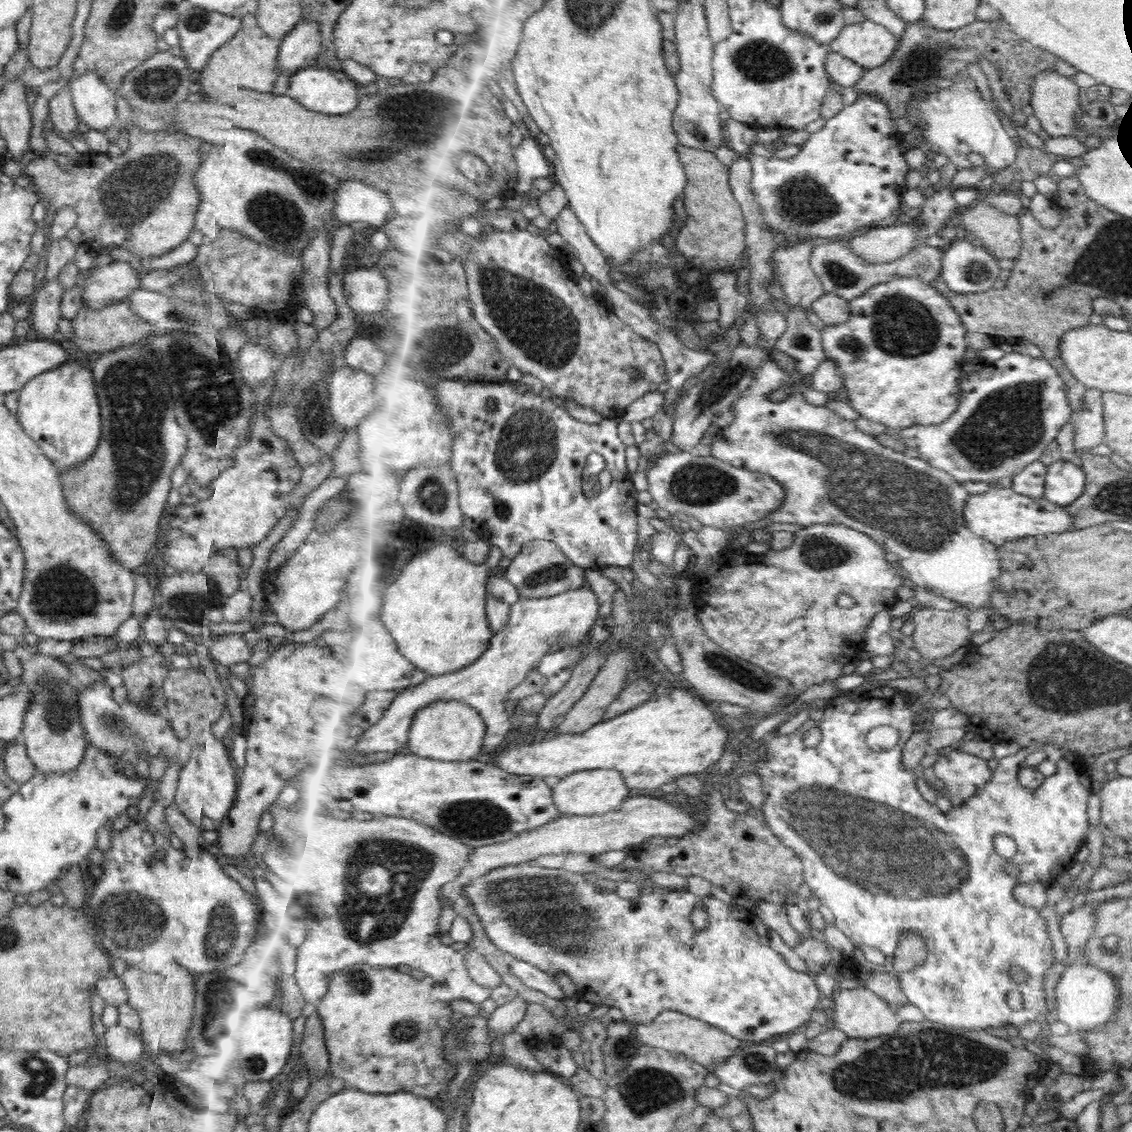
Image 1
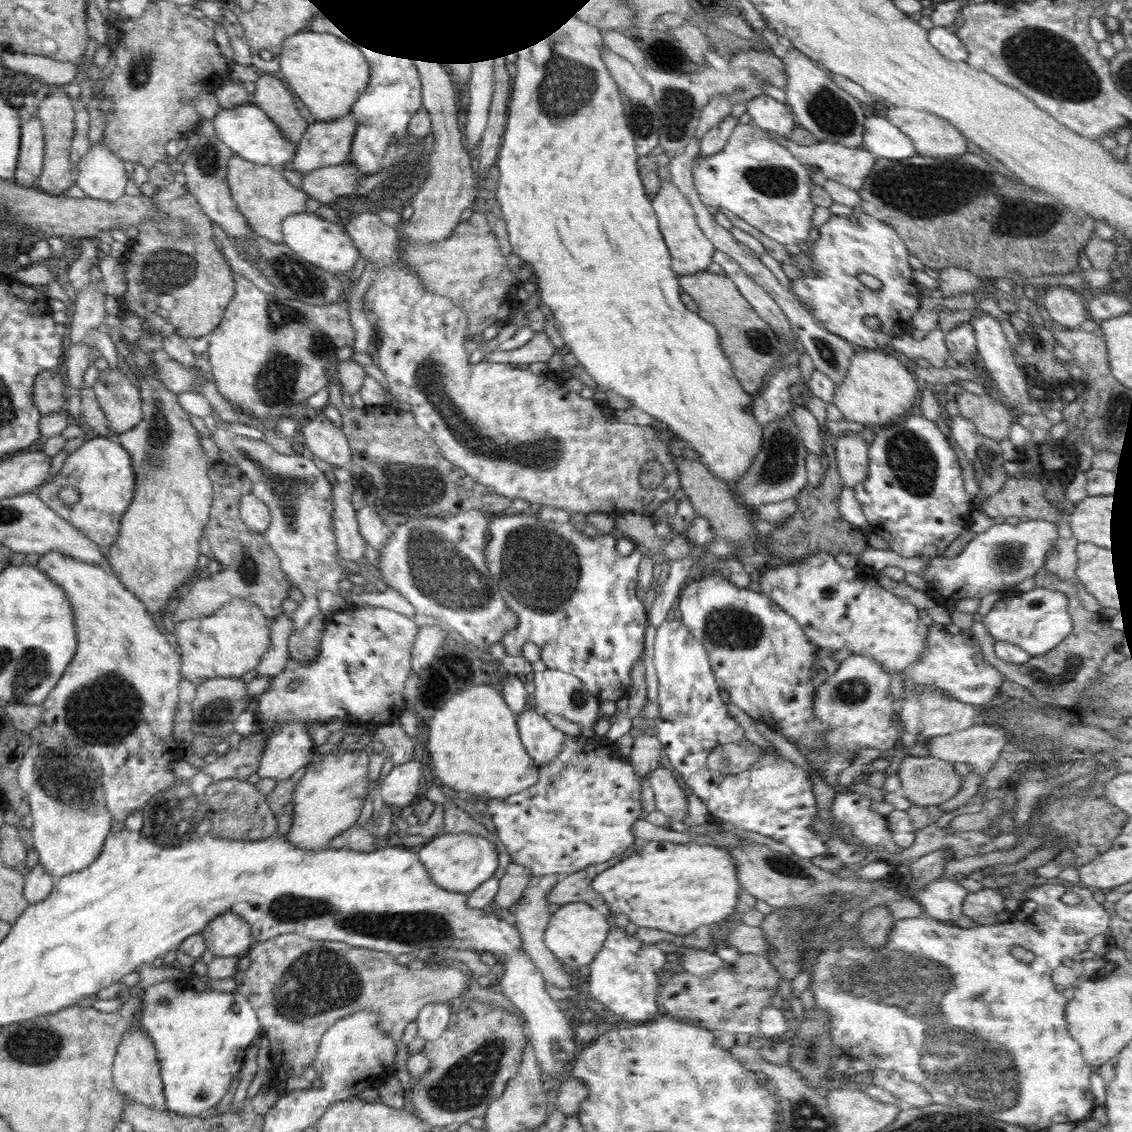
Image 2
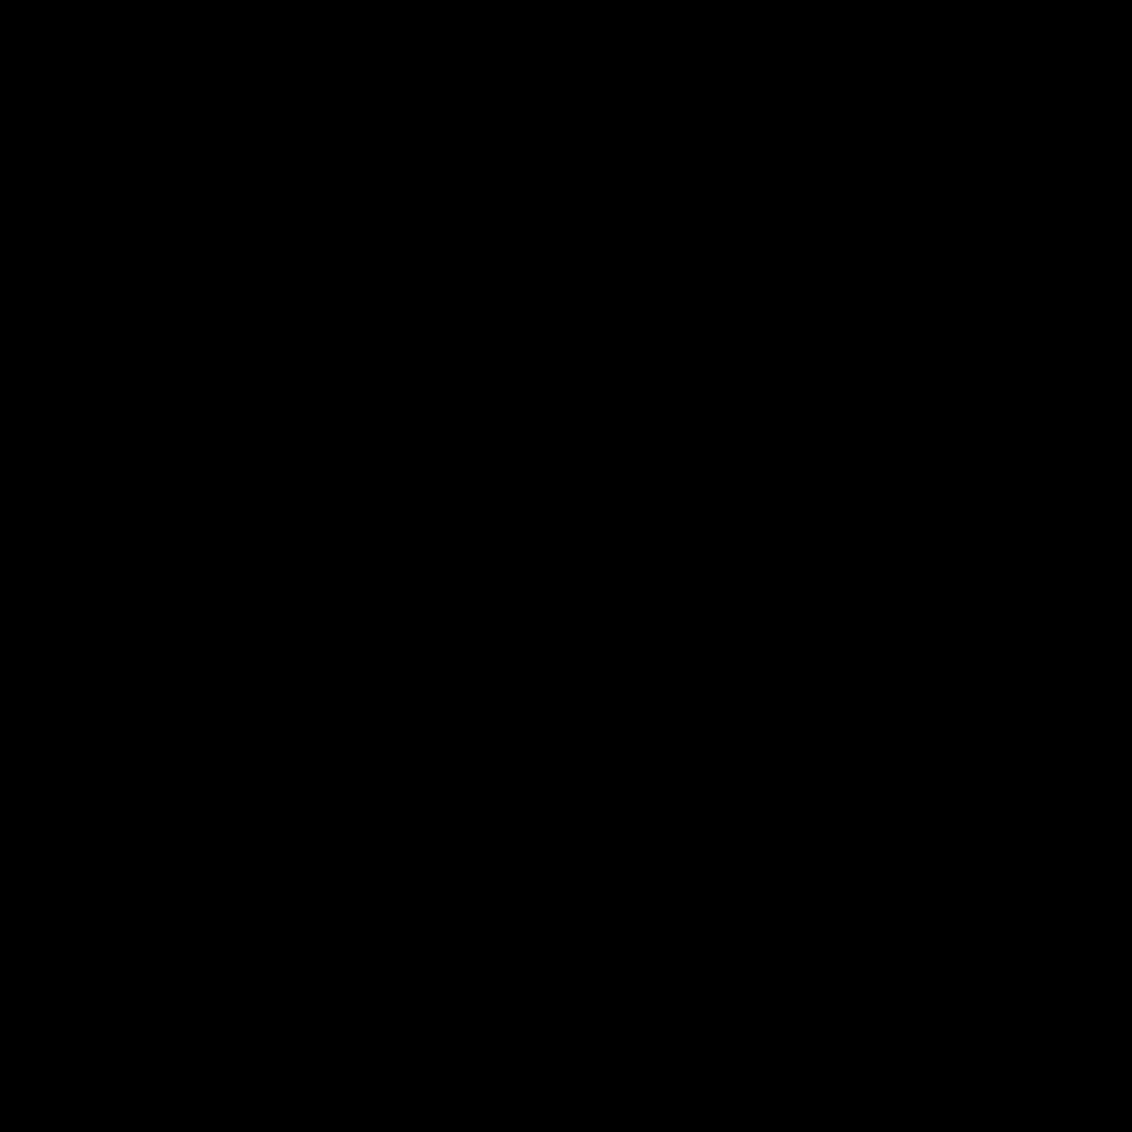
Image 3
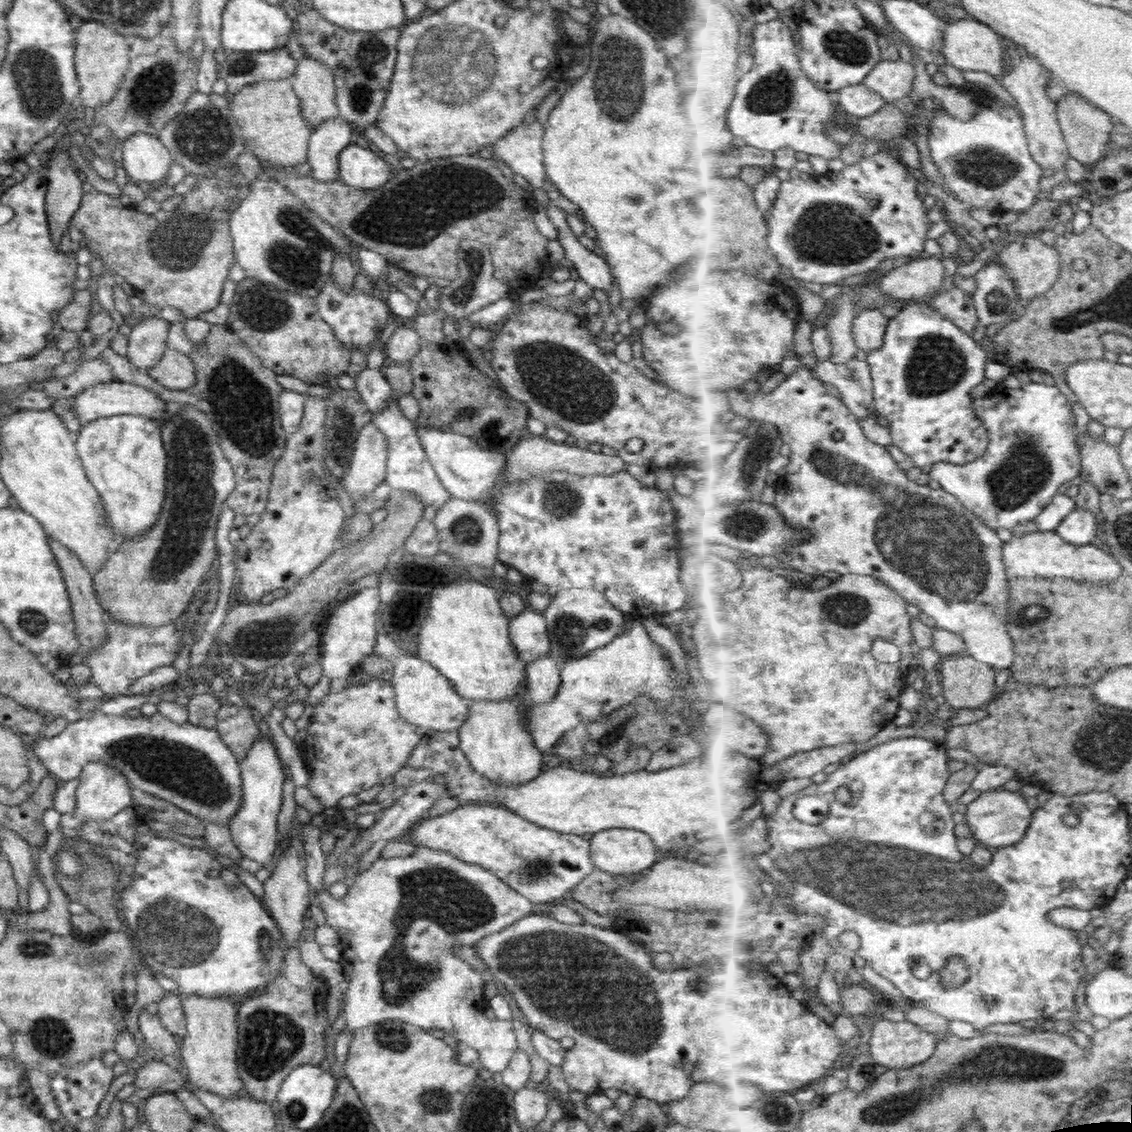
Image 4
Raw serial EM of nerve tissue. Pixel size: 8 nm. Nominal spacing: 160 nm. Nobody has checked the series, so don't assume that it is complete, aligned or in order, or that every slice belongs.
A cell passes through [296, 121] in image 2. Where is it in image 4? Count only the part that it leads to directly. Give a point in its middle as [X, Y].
[315, 84]

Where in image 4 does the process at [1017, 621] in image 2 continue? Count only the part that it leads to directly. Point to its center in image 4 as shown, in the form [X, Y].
[1080, 528]

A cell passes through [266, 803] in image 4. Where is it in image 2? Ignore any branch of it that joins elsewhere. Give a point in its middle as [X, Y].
[226, 936]

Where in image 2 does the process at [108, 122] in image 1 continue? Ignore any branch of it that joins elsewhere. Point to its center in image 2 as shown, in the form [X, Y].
[101, 175]

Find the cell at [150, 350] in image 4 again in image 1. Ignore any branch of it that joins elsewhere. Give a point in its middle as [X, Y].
[110, 285]

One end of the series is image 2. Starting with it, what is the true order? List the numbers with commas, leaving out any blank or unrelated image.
2, 1, 4

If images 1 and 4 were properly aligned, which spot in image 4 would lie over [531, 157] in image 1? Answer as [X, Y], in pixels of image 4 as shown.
[557, 229]

